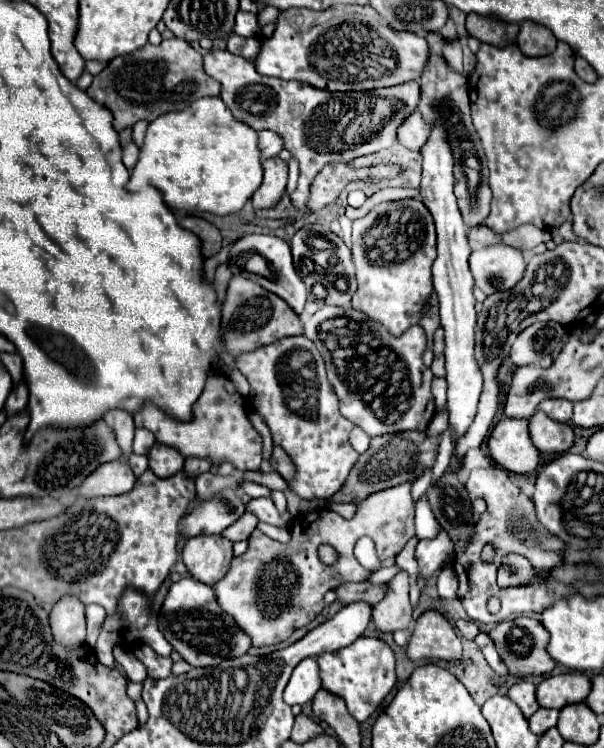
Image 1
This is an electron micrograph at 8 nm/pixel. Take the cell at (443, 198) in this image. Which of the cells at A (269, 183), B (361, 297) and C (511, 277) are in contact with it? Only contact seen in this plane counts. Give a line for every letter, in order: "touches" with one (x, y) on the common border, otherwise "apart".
A: apart
B: touches (436, 240)
C: touches (470, 270)

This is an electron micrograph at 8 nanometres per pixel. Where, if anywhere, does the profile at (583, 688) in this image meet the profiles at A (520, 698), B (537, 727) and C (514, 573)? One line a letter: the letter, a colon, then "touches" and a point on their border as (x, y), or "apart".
A: touches (536, 697)
B: touches (550, 708)
C: apart

